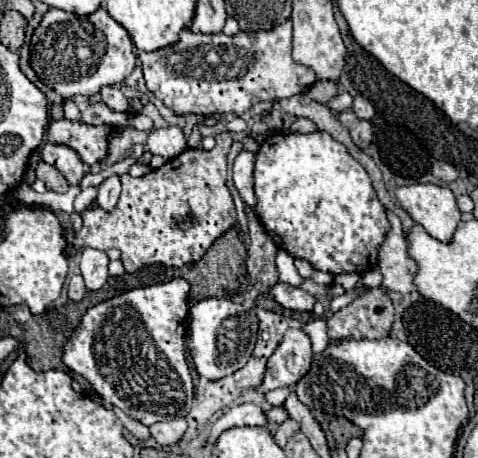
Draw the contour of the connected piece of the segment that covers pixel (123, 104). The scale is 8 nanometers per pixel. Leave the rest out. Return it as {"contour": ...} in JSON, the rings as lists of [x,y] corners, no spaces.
{"contour":[[[120,85],[104,87],[100,91],[100,95],[102,95],[102,103],[106,103],[112,111],[126,111],[128,109],[128,101],[126,101],[124,93],[120,91]]]}

